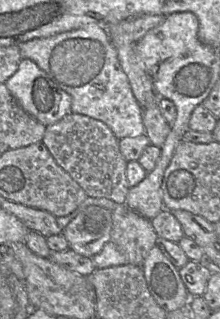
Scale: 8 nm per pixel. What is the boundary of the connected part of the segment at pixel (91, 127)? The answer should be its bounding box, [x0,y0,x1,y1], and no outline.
[42,112,129,204]

